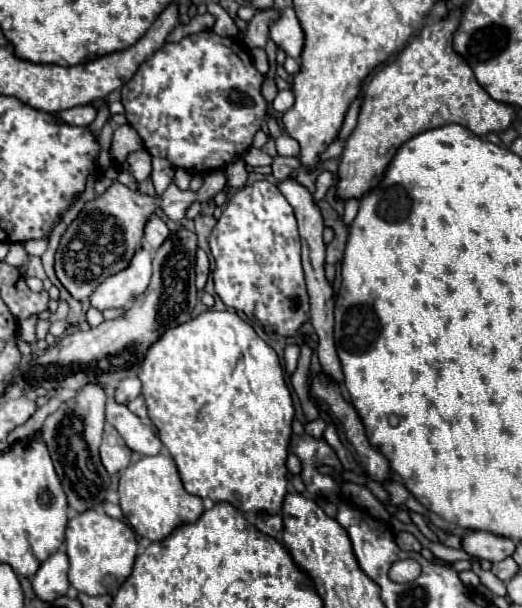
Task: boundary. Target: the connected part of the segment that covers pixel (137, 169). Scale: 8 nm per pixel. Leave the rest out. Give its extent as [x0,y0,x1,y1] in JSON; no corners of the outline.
[124,150,152,182]

